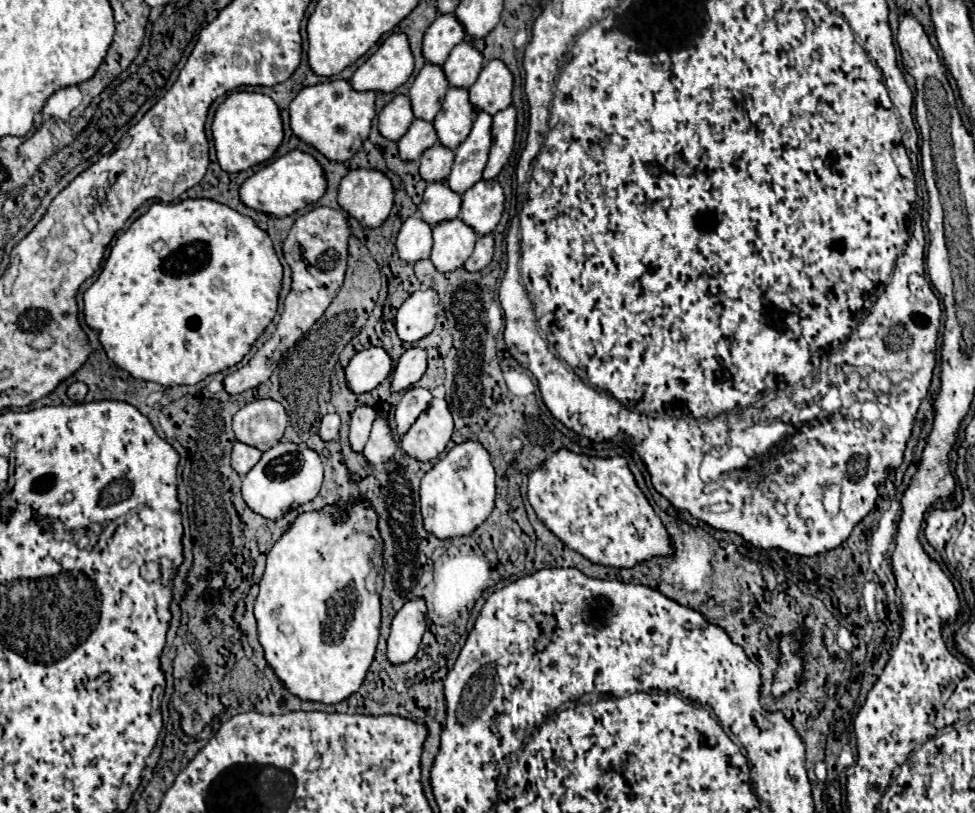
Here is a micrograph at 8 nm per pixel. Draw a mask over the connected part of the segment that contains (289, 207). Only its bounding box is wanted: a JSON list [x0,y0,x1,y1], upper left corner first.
[240,151,326,217]

